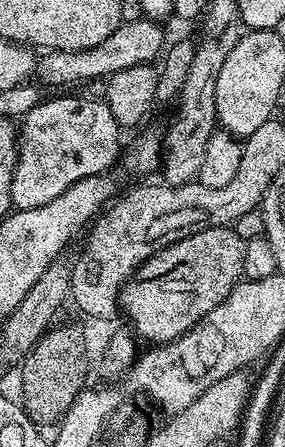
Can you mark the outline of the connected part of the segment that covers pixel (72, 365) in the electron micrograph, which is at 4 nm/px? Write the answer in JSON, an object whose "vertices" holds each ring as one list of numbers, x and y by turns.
{"vertices":[[72,324,63,327,51,326,40,341,26,354,26,360,20,365,22,371,21,402,31,419,39,425,57,424,60,413,65,413,72,401,87,386,86,383,86,339,82,331]]}

